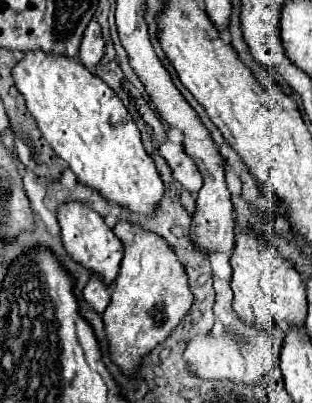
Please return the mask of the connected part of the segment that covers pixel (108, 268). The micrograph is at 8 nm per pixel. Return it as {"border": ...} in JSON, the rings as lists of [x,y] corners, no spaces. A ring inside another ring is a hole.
{"border":[[[83,201],[61,203],[59,211],[57,211],[57,219],[61,225],[61,237],[63,237],[63,245],[65,245],[67,253],[75,261],[83,263],[85,267],[99,273],[105,281],[111,283],[119,273],[123,245],[121,245],[121,241],[117,241],[117,235],[113,233],[113,229],[107,227],[105,219],[97,211],[93,211],[89,205],[85,205]]]}

